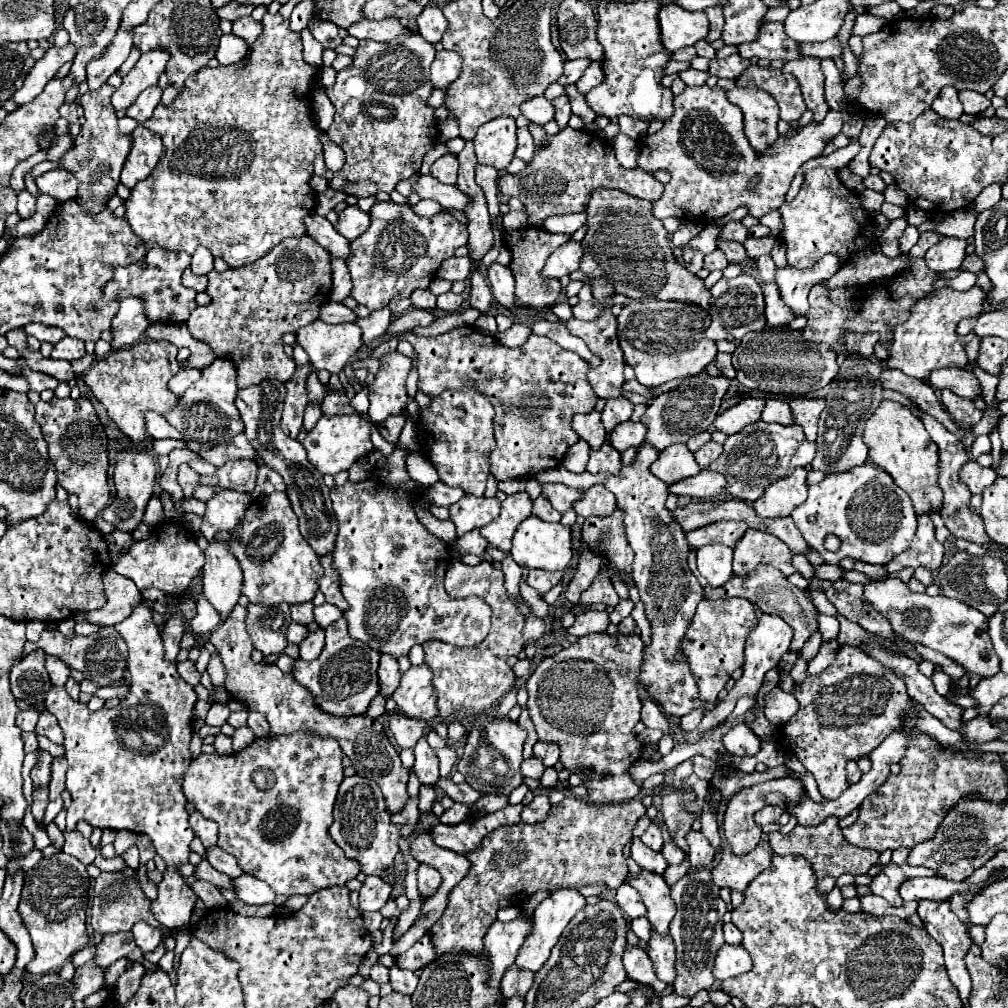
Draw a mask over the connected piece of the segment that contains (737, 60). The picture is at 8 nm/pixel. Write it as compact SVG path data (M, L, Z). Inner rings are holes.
M735 53L724 59L710 60L708 72L710 72L710 76L716 76L716 78L732 78L732 80L736 80L744 72L744 68L749 65L749 60Z

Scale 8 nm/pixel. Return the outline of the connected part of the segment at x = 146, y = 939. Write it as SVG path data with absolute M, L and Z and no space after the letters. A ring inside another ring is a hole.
M138 920L138 922L134 924L132 934L134 934L136 946L138 946L142 952L152 952L152 950L162 942L162 930L146 924L144 920Z

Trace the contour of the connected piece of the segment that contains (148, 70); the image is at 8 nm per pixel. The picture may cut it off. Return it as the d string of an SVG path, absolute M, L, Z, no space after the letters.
M150 50L140 56L136 66L122 78L120 88L112 94L112 106L126 110L138 98L140 92L158 84L158 76L164 72L170 54L166 50Z

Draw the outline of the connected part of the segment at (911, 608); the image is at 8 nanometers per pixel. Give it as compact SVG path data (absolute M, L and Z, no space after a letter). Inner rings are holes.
M888 576L886 580L872 582L864 586L866 600L892 622L896 634L906 638L912 644L924 644L942 652L960 664L966 672L978 674L982 678L992 678L1000 672L1000 658L994 652L990 634L988 634L988 618L982 612L966 606L964 602L946 598L946 596L928 596L914 594L906 584Z

